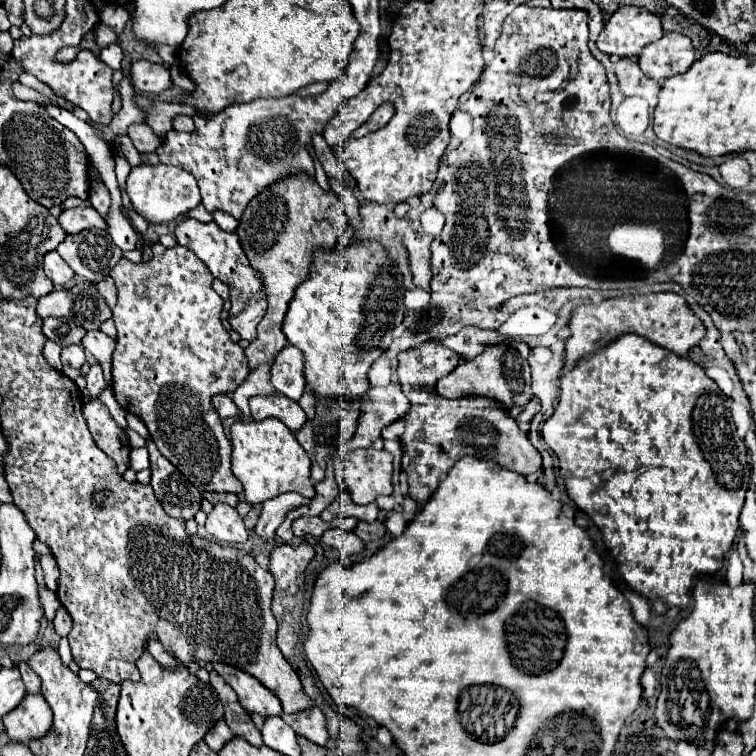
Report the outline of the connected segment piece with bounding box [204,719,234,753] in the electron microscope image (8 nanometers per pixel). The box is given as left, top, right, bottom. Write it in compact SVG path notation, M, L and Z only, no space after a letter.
M220 719L218 723L216 723L216 727L212 729L212 731L208 731L206 733L206 737L204 737L204 741L206 741L206 745L212 749L212 751L220 751L230 739L234 737L234 733L230 731L230 727L226 725L226 721L224 719Z

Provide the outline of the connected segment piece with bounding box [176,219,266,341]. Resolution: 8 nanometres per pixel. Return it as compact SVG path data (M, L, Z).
M186 219L176 227L176 241L188 249L192 249L212 271L212 275L220 281L224 281L230 287L230 315L228 321L232 329L246 341L252 341L256 337L256 325L262 321L266 311L266 293L264 285L258 281L260 277L250 267L236 233L222 231L214 221L200 223L196 219Z

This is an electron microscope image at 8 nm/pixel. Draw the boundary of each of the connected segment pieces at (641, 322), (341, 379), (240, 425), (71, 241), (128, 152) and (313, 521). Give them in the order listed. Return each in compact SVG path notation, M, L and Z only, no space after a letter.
M650 293L636 297L616 297L606 299L598 305L580 305L574 309L572 319L568 323L570 337L566 339L566 369L574 367L582 357L598 351L624 333L636 333L646 337L648 341L666 347L668 351L686 357L694 345L698 345L704 335L704 323L690 311L684 297L678 293Z
M362 241L356 245L348 245L344 251L338 253L326 253L318 251L314 255L312 273L296 289L294 299L288 305L288 313L284 319L284 335L290 345L298 347L302 355L306 355L306 389L314 393L316 399L346 399L354 401L368 393L370 381L368 381L368 369L370 365L390 347L392 343L392 329L402 323L404 317L404 285L400 271L390 263L388 253L382 249L380 243Z
M262 419L262 421L236 421L230 431L230 443L232 443L232 473L242 481L244 495L250 505L264 503L280 493L296 491L308 499L316 495L312 483L310 483L310 457L302 447L298 447L298 441L294 439L294 433L282 425L280 419Z
M84 229L76 235L68 235L56 251L76 275L92 283L106 279L112 267L122 259L120 247L106 229Z
M128 135L122 136L125 137L115 138L114 145L116 149L124 154L130 166L135 167L141 163L140 153L138 153Z
M300 517L292 523L292 531L296 537L304 537L304 535L312 535L316 539L322 537L322 533L326 529L340 527L341 518L336 517L331 522L326 522L320 517Z

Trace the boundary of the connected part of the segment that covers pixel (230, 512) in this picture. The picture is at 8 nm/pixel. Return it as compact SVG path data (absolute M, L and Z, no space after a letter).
M214 505L214 511L206 519L206 531L218 541L228 545L238 545L248 539L248 529L244 527L242 517L230 505Z

